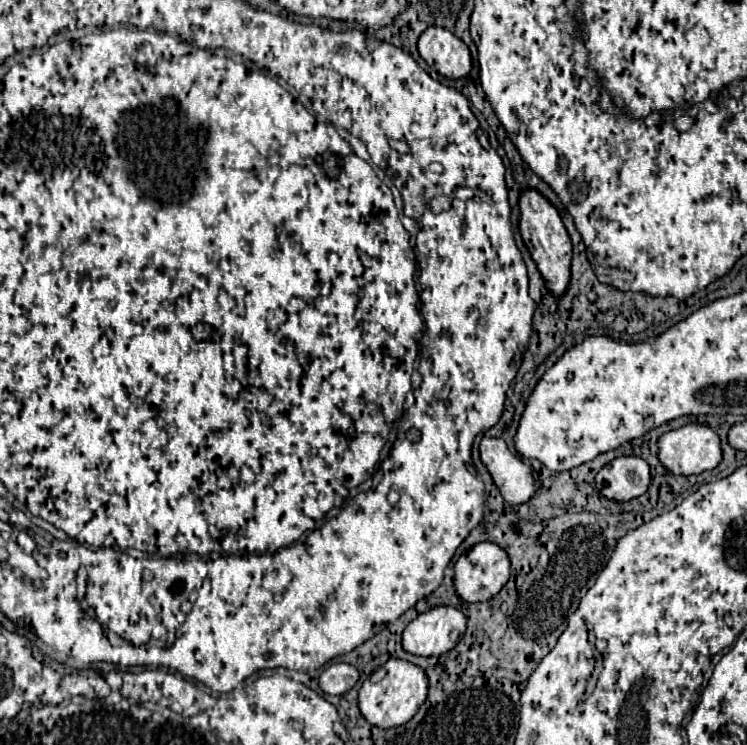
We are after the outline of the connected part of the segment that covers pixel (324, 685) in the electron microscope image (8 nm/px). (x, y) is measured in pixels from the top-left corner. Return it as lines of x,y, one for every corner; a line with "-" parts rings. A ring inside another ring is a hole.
332,664
320,676
320,688
326,694
346,694
358,682
358,670
352,664

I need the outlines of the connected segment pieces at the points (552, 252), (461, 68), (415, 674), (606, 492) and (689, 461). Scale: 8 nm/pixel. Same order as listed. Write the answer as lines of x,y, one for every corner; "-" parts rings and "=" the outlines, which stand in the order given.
526,188
520,192
518,206
520,206
520,234
524,238
524,244
528,246
532,258
536,260
538,270
542,272
550,292
560,296
568,288
570,260
572,260
572,244
570,244
570,236
562,224
562,218
558,214
558,210
538,190
532,190
532,188
=
430,26
420,36
418,52
422,60
444,78
466,78
472,70
472,56
468,46
444,28
=
390,658
384,666
384,678
380,678
378,682
366,680
360,688
358,694
358,706
362,716
378,728
396,728
400,724
406,724
416,712
418,708
424,704
426,700
426,692
428,692
428,678
426,672
406,660
396,660
=
622,456
600,468
596,488
602,496
618,502
638,498
650,484
648,464
638,456
=
686,424
682,428
670,430
658,438
658,460
666,470
672,474
700,474
704,470
712,470
718,466
722,460
722,450
720,450
720,440
714,430
702,424

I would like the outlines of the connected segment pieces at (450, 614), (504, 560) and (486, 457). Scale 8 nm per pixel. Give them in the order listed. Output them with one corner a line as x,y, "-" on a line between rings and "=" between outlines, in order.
436,606
404,628
402,646
416,656
440,656
460,642
464,630
466,618
458,608
=
480,542
454,564
454,588
464,602
484,602
496,596
510,578
508,554
494,542
=
482,438
480,458
508,504
516,506
532,498
538,488
536,472
514,456
502,438

